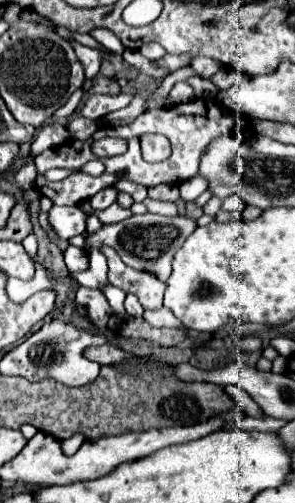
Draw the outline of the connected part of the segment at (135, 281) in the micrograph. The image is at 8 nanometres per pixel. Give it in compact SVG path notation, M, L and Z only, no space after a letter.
M101 247L101 251L107 255L107 261L109 261L109 283L111 285L137 295L145 311L155 311L163 307L165 283L155 279L151 273L141 273L141 271L127 267L123 261L119 261L115 249Z

